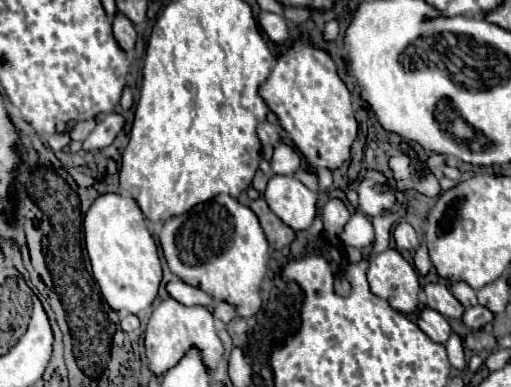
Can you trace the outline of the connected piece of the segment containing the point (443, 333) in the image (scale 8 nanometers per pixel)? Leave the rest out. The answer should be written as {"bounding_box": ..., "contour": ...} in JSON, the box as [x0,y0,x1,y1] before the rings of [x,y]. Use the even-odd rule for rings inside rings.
{"bounding_box":[418,308,450,344],"contour":[[[432,308],[420,310],[418,326],[426,336],[430,336],[434,342],[440,342],[440,344],[444,344],[450,336],[450,324],[446,322],[446,318],[440,312],[436,312]]]}

